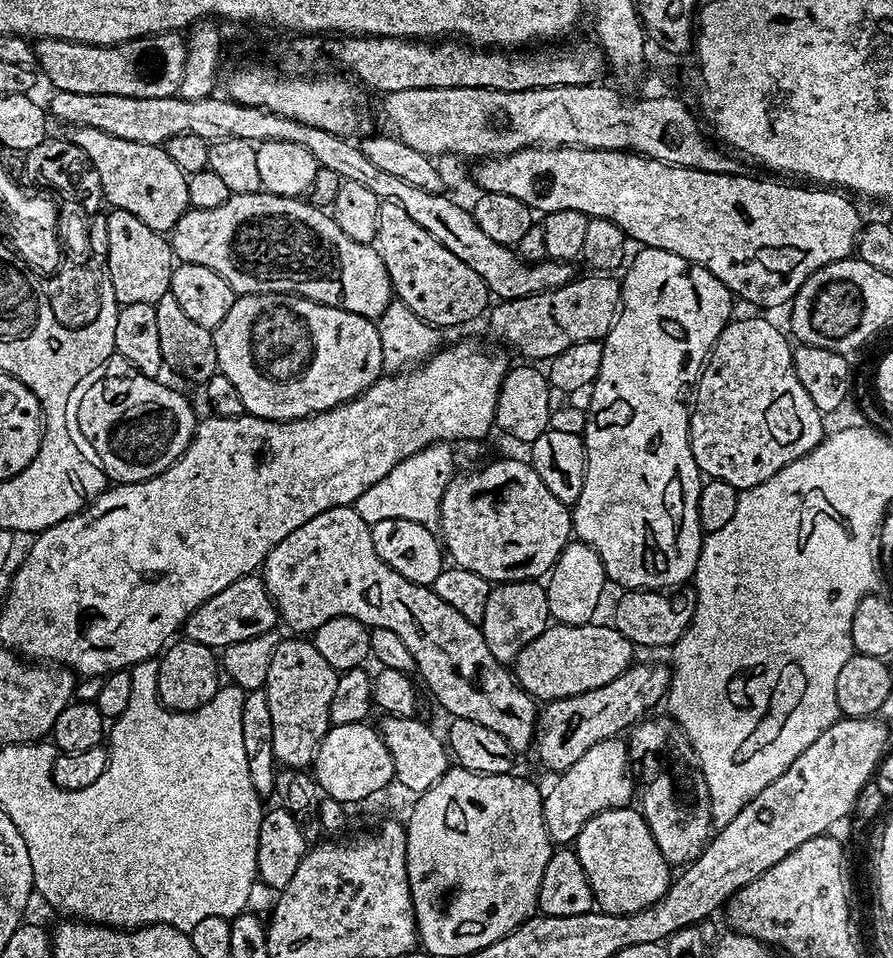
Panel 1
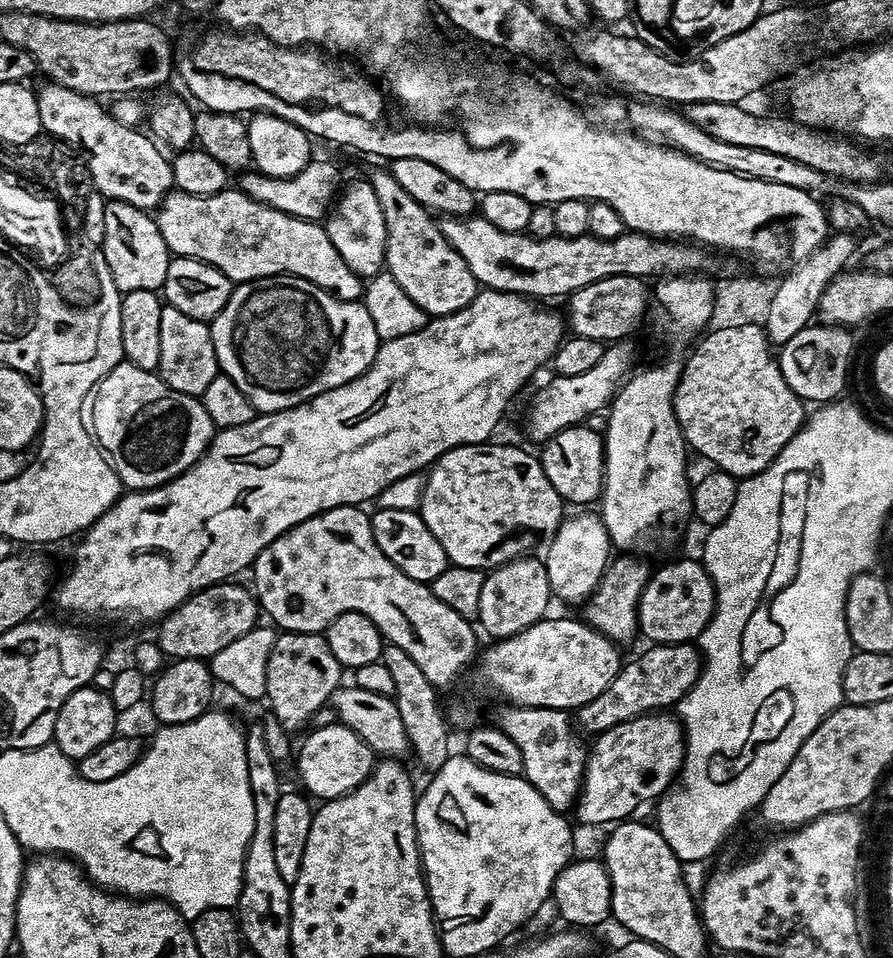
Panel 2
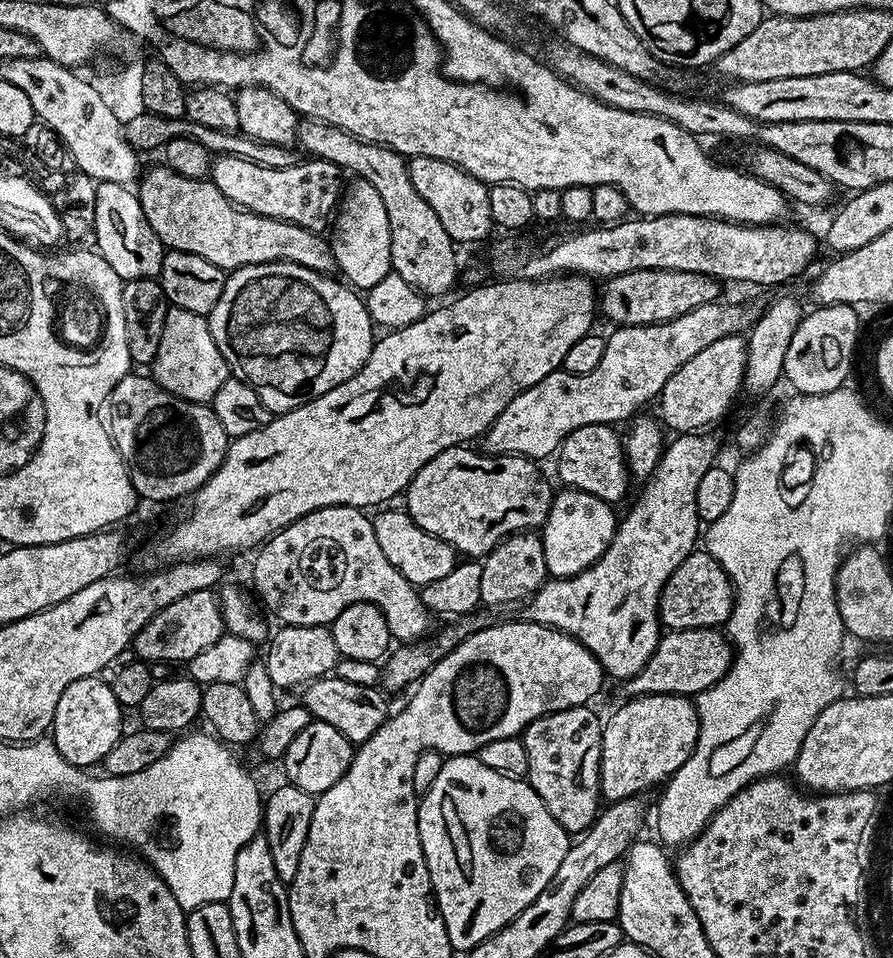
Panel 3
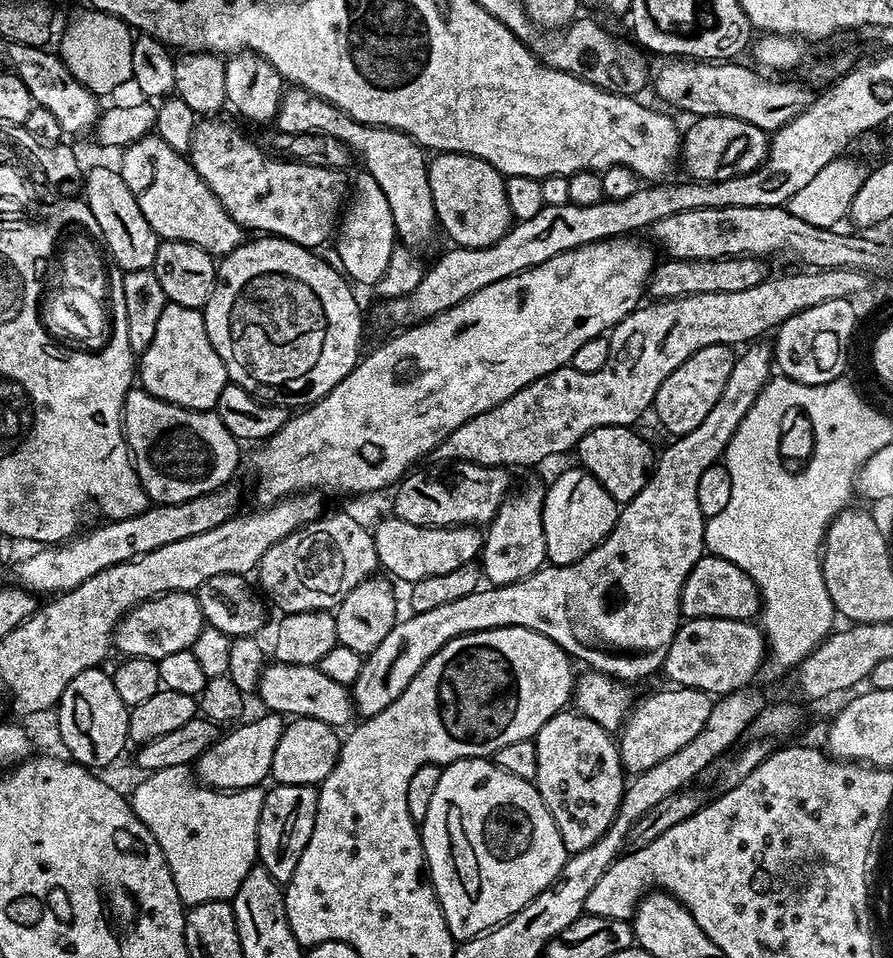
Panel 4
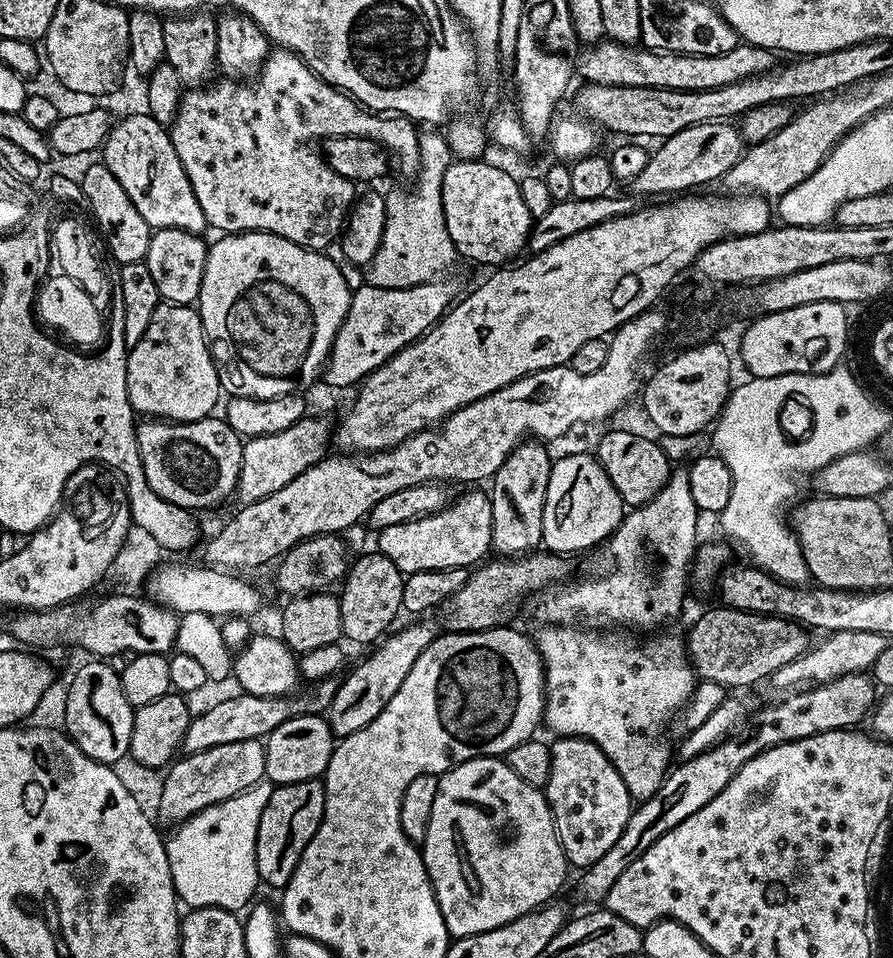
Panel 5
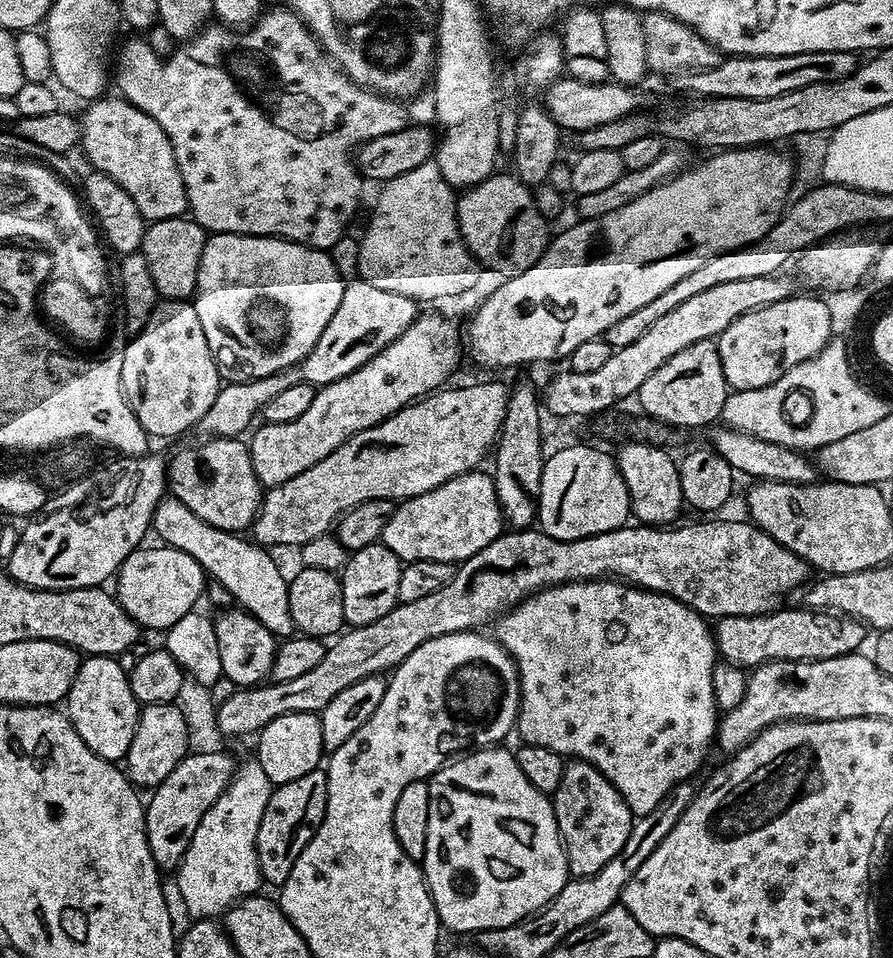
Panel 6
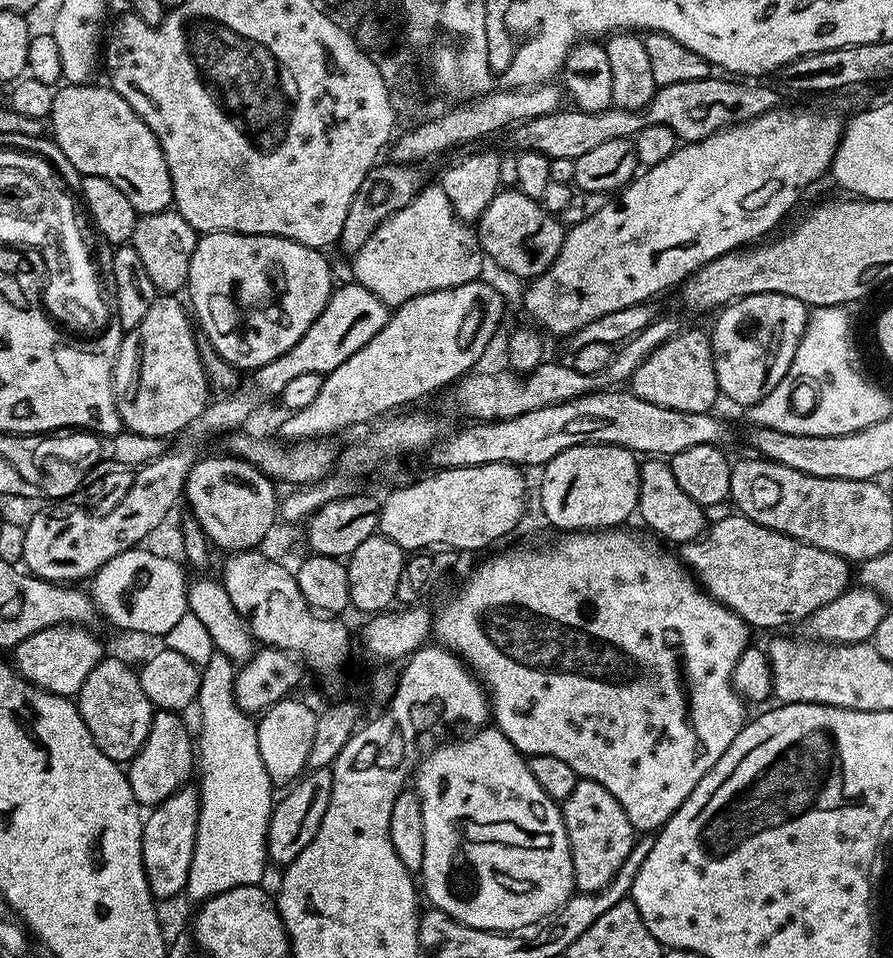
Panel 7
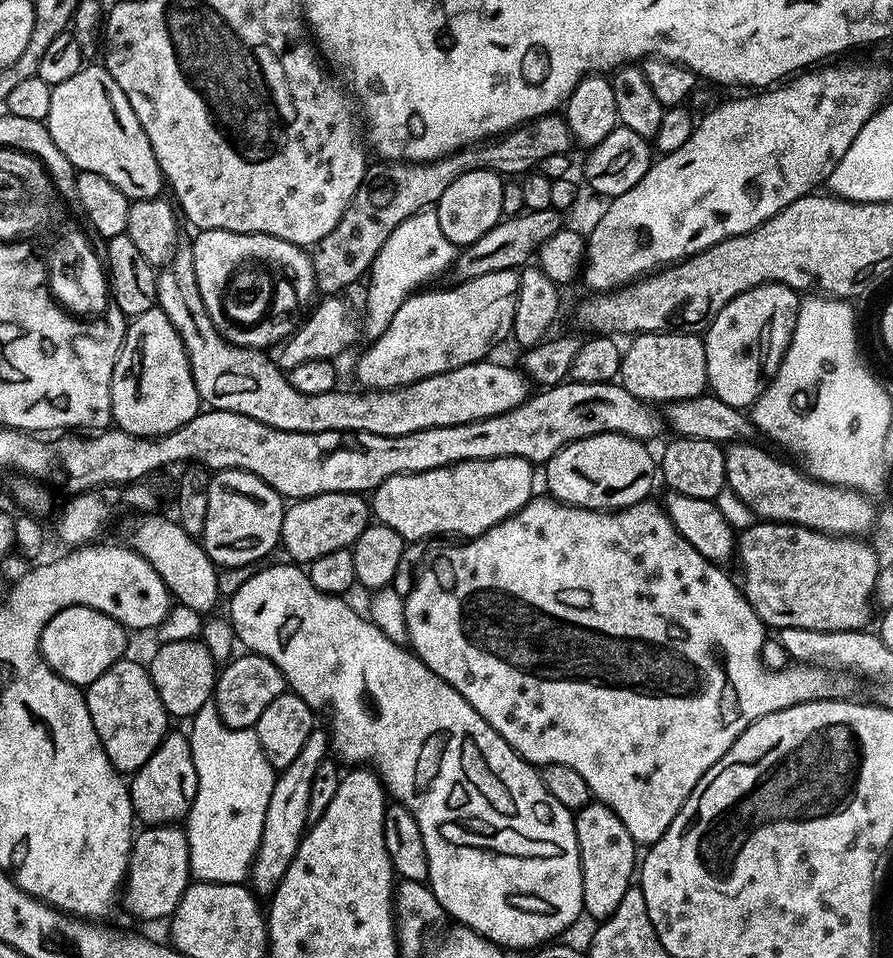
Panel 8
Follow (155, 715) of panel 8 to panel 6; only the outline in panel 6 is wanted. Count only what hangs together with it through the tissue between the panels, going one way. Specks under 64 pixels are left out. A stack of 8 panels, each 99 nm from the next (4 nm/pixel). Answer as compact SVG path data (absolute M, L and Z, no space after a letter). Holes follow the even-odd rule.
M88 656L81 663L66 697L66 714L72 720L76 733L86 746L90 746L94 755L104 760L123 761L134 738L142 705L134 698L128 678L129 675L122 672L115 658Z

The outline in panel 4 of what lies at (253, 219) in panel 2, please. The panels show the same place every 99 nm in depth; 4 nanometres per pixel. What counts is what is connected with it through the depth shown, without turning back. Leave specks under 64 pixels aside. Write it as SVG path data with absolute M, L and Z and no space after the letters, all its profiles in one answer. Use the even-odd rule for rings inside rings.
M155 134L142 137L119 153L118 171L136 195L138 210L161 240L190 242L206 250L214 258L229 256L239 244L245 243L246 232L218 202L214 190L202 182L187 155L175 152Z

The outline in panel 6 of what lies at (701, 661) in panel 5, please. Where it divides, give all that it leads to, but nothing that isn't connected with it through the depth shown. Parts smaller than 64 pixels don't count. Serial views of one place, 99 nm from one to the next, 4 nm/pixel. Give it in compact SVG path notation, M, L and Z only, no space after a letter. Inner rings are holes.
M781 607L764 616L722 616L715 621L716 651L727 663L751 670L771 660L825 660L857 651L866 625L855 616L815 608Z

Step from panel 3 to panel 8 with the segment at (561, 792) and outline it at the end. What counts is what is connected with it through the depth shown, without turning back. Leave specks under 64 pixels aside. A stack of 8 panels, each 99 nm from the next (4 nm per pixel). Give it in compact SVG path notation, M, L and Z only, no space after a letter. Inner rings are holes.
M590 802L575 813L574 834L578 842L584 912L599 922L618 910L626 890L633 887L638 872L638 846L630 838L630 830L622 826L622 818L599 802Z

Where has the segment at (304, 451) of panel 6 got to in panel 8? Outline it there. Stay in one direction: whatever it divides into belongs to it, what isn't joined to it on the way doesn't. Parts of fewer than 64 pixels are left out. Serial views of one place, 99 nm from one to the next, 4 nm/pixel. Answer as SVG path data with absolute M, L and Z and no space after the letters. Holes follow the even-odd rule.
M497 270L481 277L461 279L457 288L436 288L420 290L406 298L398 306L398 314L390 318L390 326L382 330L377 340L371 341L368 349L360 356L356 364L356 380L361 389L397 388L458 366L473 364L485 359L488 352L499 340L508 340L514 322L514 306L518 302L519 275L513 270Z

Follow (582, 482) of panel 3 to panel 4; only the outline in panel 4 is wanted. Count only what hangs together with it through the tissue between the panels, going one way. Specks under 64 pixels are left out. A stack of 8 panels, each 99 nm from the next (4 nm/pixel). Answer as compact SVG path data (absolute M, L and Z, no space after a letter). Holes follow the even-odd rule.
M602 426L590 430L574 449L579 467L586 469L618 502L627 502L636 497L638 490L646 486L654 467L654 451L631 427L615 428Z

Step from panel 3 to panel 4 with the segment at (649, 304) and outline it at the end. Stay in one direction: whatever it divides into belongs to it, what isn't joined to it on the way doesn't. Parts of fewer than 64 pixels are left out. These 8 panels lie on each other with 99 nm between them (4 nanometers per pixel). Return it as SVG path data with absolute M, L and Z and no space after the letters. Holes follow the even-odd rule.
M727 256L717 260L673 260L664 258L653 267L652 276L648 279L647 295L653 301L676 300L679 296L693 296L694 294L735 294L737 290L750 290L750 286L758 286L769 279L770 272L763 259L759 256Z

